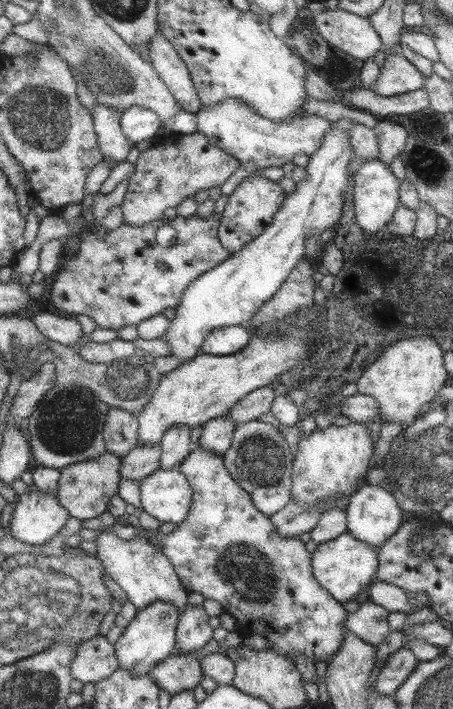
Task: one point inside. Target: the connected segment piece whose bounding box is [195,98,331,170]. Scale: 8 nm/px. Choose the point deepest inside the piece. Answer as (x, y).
(231, 125)

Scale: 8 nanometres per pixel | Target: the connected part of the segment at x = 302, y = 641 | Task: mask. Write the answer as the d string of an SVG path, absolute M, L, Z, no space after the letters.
M199 446L193 447L177 468L187 478L187 484L194 493L190 509L176 530L167 536L154 533L153 538L173 565L178 578L183 579L191 591L200 592L205 599L215 600L227 614L236 619L236 630L243 631L246 638L262 636L271 645L269 649L280 652L289 660L303 655L311 662L315 657L326 663L342 643L347 612L318 583L312 572L311 554L303 548L303 542L295 538L285 539L275 533L269 518L255 509L250 494L230 476L222 455Z

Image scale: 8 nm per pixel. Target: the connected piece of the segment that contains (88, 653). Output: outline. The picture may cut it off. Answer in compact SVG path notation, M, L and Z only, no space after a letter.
M97 634L80 645L72 667L77 680L94 685L113 674L120 666L113 645L103 635Z

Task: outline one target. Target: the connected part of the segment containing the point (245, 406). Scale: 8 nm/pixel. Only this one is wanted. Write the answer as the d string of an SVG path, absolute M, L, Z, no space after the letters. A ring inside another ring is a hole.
M267 385L250 392L250 394L243 396L223 417L238 423L257 420L261 414L270 412L270 406L274 399L273 391L274 388Z

